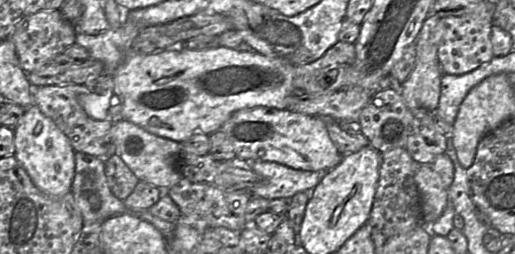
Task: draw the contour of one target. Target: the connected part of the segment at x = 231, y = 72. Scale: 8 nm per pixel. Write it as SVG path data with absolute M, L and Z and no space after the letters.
M221 46L201 50L165 49L158 53L129 55L113 75L113 91L123 105L124 119L152 134L181 143L198 133L210 135L218 131L239 110L255 107L287 109L289 97L295 92L296 67L284 58Z

